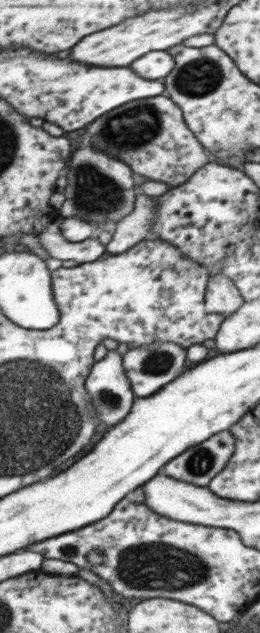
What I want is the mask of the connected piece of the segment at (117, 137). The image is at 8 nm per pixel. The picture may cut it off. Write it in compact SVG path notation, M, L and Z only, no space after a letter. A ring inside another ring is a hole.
M166 94L129 101L113 113L93 121L83 129L85 137L95 150L125 161L132 171L145 175L148 180L163 182L170 187L182 185L198 169L209 163L201 143L188 129L181 108Z

